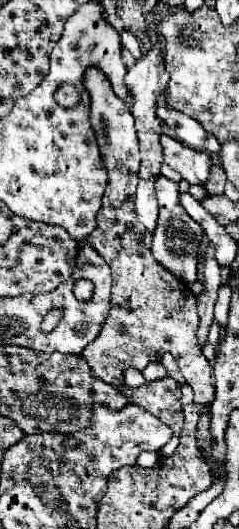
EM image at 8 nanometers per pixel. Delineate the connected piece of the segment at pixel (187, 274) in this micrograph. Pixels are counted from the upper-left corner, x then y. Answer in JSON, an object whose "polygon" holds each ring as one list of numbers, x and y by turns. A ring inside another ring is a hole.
{"polygon":[[160,176,156,178,156,196,160,204,160,216,158,216,158,226,154,230,154,244,152,244,152,254,154,258,168,268,176,278,182,282,190,284,196,282,196,258,198,258,198,246,202,240,202,228,198,222,194,222,182,208,180,204,180,192,178,184]]}

